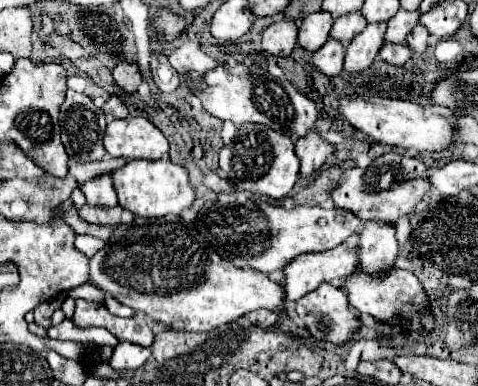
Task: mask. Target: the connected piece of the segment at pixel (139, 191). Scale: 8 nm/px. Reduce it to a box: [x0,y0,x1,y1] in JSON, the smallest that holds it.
[114,160,194,216]

